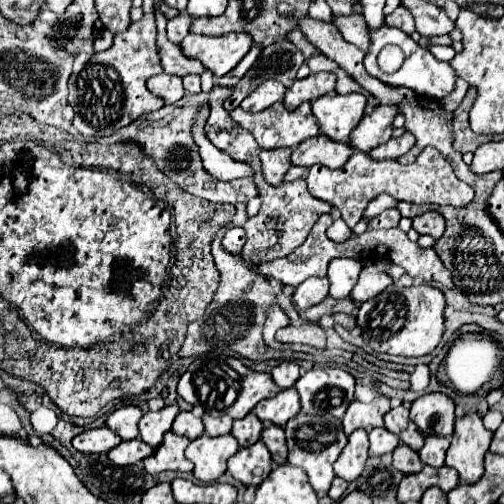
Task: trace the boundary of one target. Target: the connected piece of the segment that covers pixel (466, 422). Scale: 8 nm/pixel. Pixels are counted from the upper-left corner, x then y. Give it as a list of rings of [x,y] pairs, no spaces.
[[[479,414],[457,418],[445,466],[455,468],[465,484],[475,484],[483,476],[483,456],[491,436],[493,432],[485,430]]]

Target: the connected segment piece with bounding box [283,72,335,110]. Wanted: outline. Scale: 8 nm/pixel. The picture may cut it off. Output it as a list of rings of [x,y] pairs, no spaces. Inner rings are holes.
[[[319,72],[311,74],[303,80],[297,80],[285,94],[283,106],[287,110],[295,110],[303,102],[313,102],[325,94],[331,94],[335,90],[335,76],[331,72]]]

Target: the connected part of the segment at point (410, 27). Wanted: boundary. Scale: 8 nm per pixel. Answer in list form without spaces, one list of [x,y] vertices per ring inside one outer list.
[[[397,6],[395,12],[385,18],[385,22],[387,22],[389,26],[395,26],[395,28],[403,30],[405,34],[413,34],[413,30],[415,30],[413,16],[409,16],[409,12],[407,12],[403,6]]]

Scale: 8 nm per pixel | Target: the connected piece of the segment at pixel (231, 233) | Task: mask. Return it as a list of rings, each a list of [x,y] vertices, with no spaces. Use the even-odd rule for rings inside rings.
[[[229,228],[221,240],[221,246],[225,252],[231,254],[241,254],[245,244],[245,230],[243,228]]]

